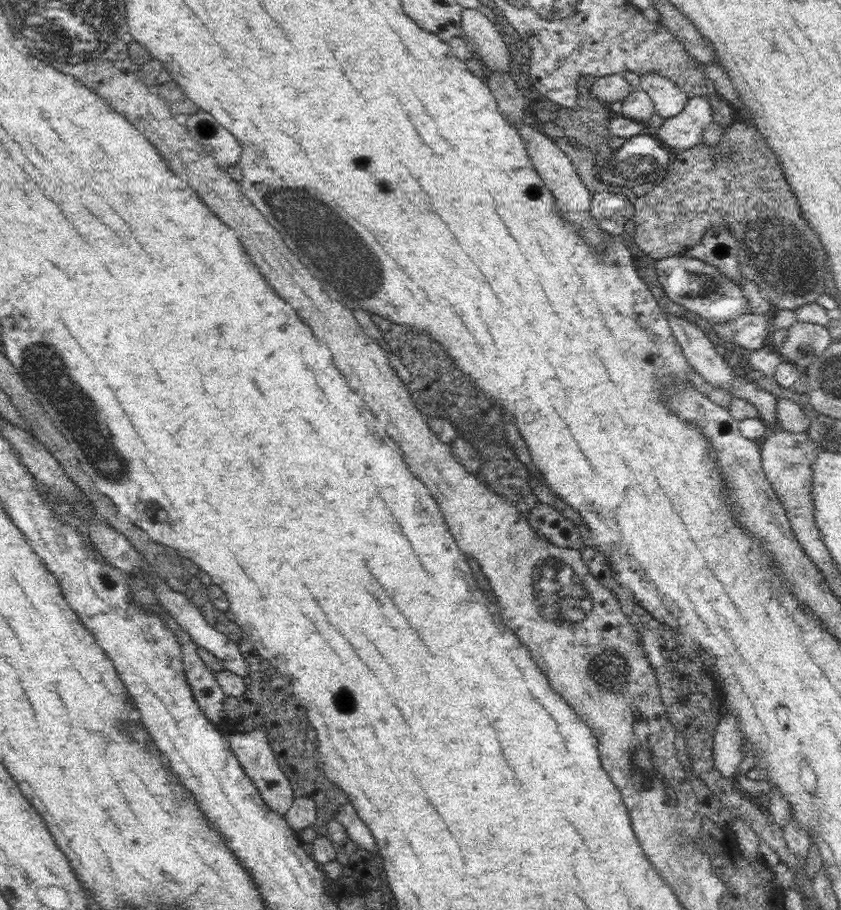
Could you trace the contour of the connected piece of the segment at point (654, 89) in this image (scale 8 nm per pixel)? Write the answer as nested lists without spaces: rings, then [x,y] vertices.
[[[646,72],[640,76],[638,88],[650,95],[655,112],[664,121],[679,114],[689,99],[680,85],[651,72]]]

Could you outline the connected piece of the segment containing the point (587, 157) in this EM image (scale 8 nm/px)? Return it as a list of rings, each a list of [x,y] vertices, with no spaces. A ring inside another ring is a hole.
[[[565,136],[554,139],[554,142],[570,157],[578,175],[584,181],[586,187],[590,189],[590,194],[596,192],[600,187],[598,182],[595,181],[596,168],[594,168],[594,164],[596,157],[594,157],[594,154],[581,145],[571,143]]]

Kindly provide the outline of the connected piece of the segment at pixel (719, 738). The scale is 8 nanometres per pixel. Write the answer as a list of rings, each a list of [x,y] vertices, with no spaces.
[[[723,713],[713,730],[713,761],[722,776],[736,776],[738,765],[743,760],[744,745],[737,727],[737,718]]]

